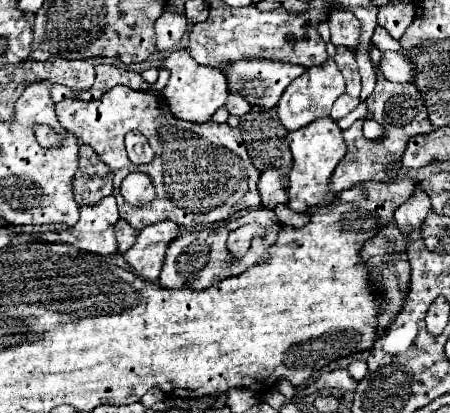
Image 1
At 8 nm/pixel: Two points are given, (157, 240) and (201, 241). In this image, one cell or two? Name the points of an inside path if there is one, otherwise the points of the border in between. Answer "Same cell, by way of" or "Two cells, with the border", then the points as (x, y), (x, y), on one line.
Two cells, with the border (157, 282), (164, 264), (167, 246), (169, 245), (169, 242), (171, 240), (174, 240), (174, 237), (179, 236), (180, 232)

